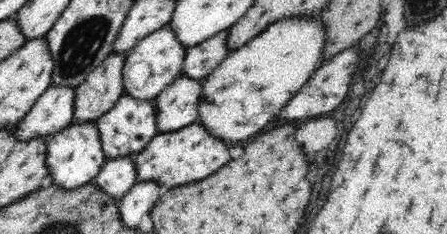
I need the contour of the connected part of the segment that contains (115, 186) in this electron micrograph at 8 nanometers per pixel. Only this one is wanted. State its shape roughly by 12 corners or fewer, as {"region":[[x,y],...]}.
{"region":[[135,155],[107,158],[95,184],[121,200],[138,182]]}

